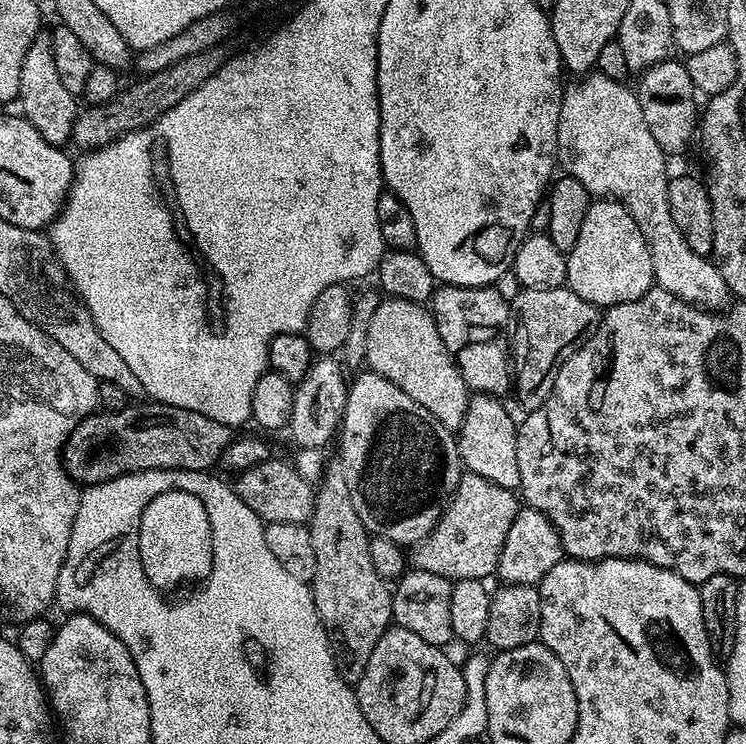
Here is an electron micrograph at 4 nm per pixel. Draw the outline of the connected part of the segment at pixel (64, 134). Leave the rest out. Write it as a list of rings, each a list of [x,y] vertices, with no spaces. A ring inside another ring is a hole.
[[[41,34],[30,42],[30,50],[26,58],[22,58],[22,82],[20,83],[20,95],[18,97],[19,111],[24,119],[29,120],[46,138],[46,142],[57,146],[64,146],[72,139],[72,124],[76,120],[78,111],[77,97],[66,86],[62,86],[58,79],[58,70],[54,67],[54,54],[52,53],[51,35]]]

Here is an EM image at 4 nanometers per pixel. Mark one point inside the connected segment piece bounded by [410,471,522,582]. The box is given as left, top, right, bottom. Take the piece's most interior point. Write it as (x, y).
(466, 542)

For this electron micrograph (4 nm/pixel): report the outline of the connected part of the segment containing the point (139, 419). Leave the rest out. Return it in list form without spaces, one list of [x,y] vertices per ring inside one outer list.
[[[132,402],[116,412],[97,410],[87,416],[79,426],[68,435],[64,443],[64,469],[77,485],[101,484],[110,478],[125,476],[131,472],[169,468],[170,470],[198,470],[206,472],[215,469],[220,462],[222,450],[230,446],[234,432],[229,425],[214,422],[206,414],[194,414],[194,410],[182,410],[178,406],[155,402]]]

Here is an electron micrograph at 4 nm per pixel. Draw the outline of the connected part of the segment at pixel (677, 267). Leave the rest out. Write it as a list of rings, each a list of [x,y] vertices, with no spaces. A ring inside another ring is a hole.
[[[588,74],[581,80],[584,80],[581,84],[576,84],[573,88],[569,87],[565,91],[564,103],[560,105],[558,142],[556,143],[556,159],[559,167],[561,169],[564,168],[563,171],[567,175],[578,178],[578,182],[582,182],[582,186],[586,186],[589,197],[618,200],[623,204],[624,209],[634,218],[638,230],[642,230],[642,238],[646,238],[646,246],[650,250],[650,258],[652,259],[652,275],[659,287],[665,288],[670,294],[682,298],[688,304],[695,304],[697,308],[705,310],[727,309],[730,304],[730,293],[726,282],[722,278],[722,274],[716,269],[715,263],[711,259],[699,256],[694,250],[690,250],[690,242],[686,242],[686,238],[682,238],[682,230],[678,230],[678,226],[674,222],[674,214],[670,214],[670,198],[668,197],[668,181],[670,179],[670,171],[668,172],[669,161],[666,159],[664,151],[658,146],[658,142],[654,142],[654,134],[650,134],[649,128],[646,127],[646,118],[642,118],[642,106],[638,106],[638,98],[635,91],[627,88],[629,86],[627,83],[611,80],[599,74]]]

